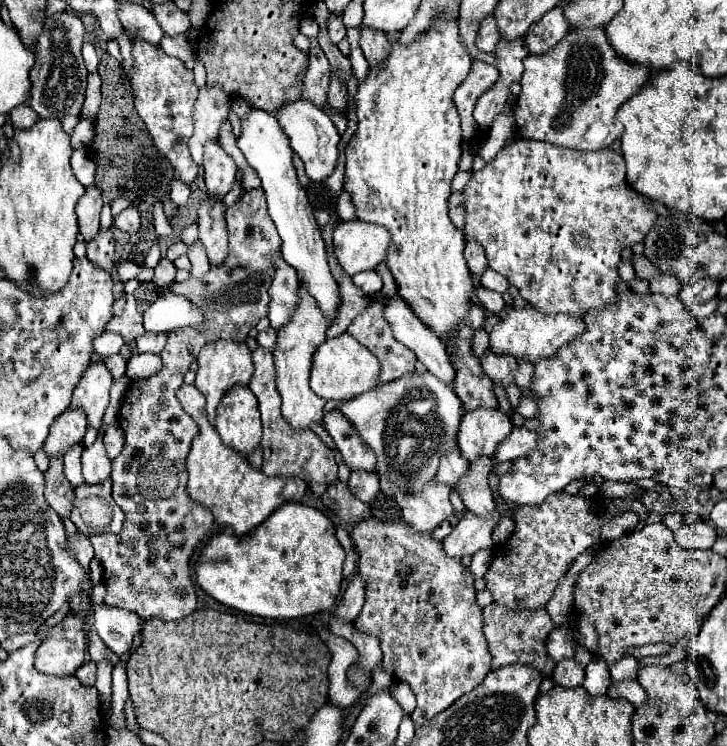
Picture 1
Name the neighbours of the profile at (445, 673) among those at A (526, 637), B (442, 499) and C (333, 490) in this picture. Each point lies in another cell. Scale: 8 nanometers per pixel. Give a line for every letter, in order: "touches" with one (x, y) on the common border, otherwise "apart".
A: touches (486, 639)
B: touches (413, 527)
C: touches (361, 519)

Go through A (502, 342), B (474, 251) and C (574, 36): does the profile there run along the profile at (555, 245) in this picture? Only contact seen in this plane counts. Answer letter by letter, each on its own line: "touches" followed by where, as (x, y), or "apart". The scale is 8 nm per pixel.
A: touches (554, 313)
B: touches (483, 248)
C: touches (560, 145)

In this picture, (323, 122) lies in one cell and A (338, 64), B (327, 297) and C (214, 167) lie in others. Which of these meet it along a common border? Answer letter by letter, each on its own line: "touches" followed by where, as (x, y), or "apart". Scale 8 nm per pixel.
A: apart
B: touches (284, 133)
C: apart

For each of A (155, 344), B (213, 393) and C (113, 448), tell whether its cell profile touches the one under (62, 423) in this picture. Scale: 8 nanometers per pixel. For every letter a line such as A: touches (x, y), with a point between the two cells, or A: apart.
A: apart
B: apart
C: apart

